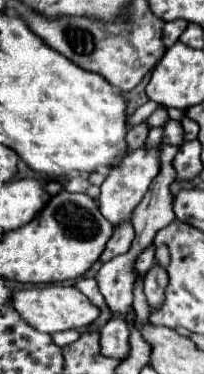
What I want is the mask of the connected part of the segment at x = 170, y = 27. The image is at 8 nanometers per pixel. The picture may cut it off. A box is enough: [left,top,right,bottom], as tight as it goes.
[162,20,188,48]

